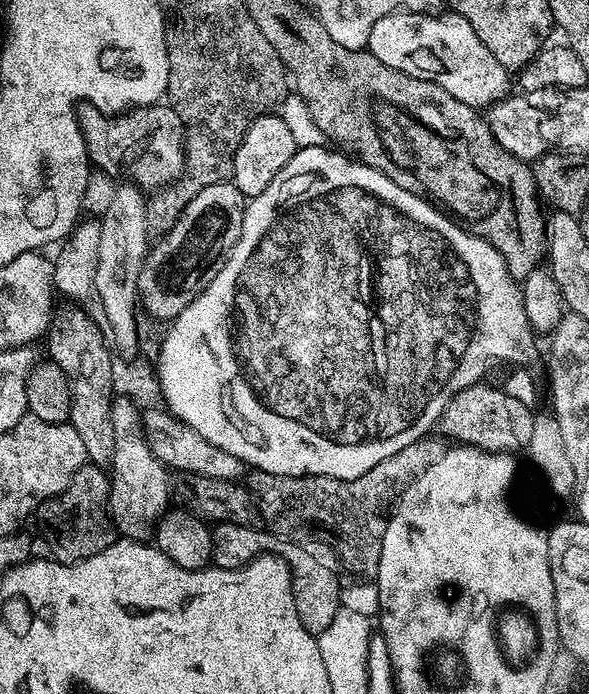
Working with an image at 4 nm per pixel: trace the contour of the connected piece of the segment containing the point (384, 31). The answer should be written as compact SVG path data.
M391 12L389 16L378 18L378 22L374 22L374 30L370 30L367 51L372 52L374 58L378 58L378 62L394 70L402 70L414 78L432 80L438 86L442 86L446 94L458 98L458 102L466 102L477 110L487 109L493 102L505 99L510 92L509 69L503 68L498 58L494 58L494 54L490 54L490 50L482 46L482 38L474 34L474 26L470 26L466 18L455 14L440 15L426 12Z

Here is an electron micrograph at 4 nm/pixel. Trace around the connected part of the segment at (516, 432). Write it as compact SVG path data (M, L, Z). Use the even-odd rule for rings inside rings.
M488 382L470 384L466 390L454 394L454 398L440 415L438 432L464 446L475 446L488 452L516 454L527 449L533 425L533 413L510 398L503 387L491 388Z

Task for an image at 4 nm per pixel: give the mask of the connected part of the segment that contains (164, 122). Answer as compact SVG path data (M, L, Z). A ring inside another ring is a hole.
M157 102L113 116L98 111L92 104L81 103L78 124L78 131L88 143L91 163L104 168L111 162L113 152L124 163L128 175L125 177L141 190L166 188L184 175L184 124L167 103Z

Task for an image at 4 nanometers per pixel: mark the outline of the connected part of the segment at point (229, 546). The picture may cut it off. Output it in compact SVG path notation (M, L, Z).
M227 520L225 524L217 524L212 528L212 564L217 568L240 568L249 564L256 556L265 554L281 556L290 566L294 606L298 606L298 618L302 618L302 626L306 626L306 630L313 634L326 630L341 607L341 577L326 570L322 562L310 558L310 554L306 554L302 546L275 536L263 527L247 528L238 526L233 520Z

